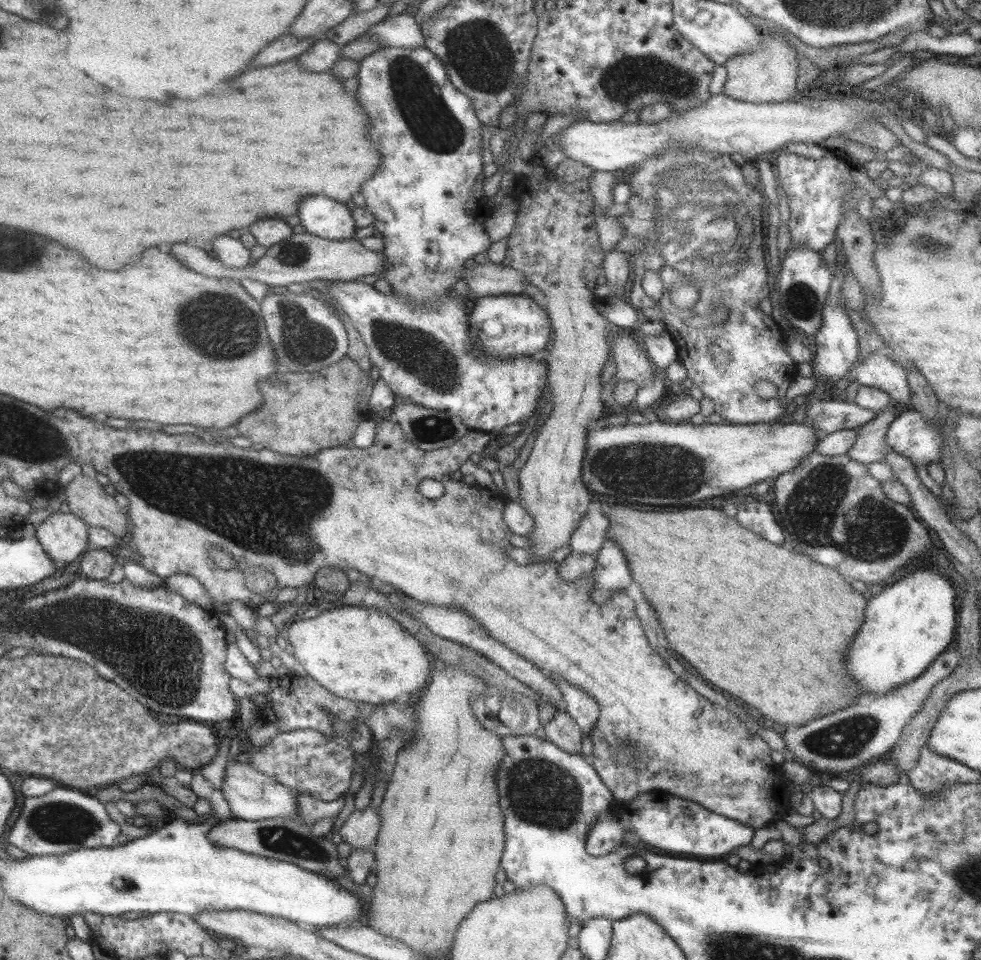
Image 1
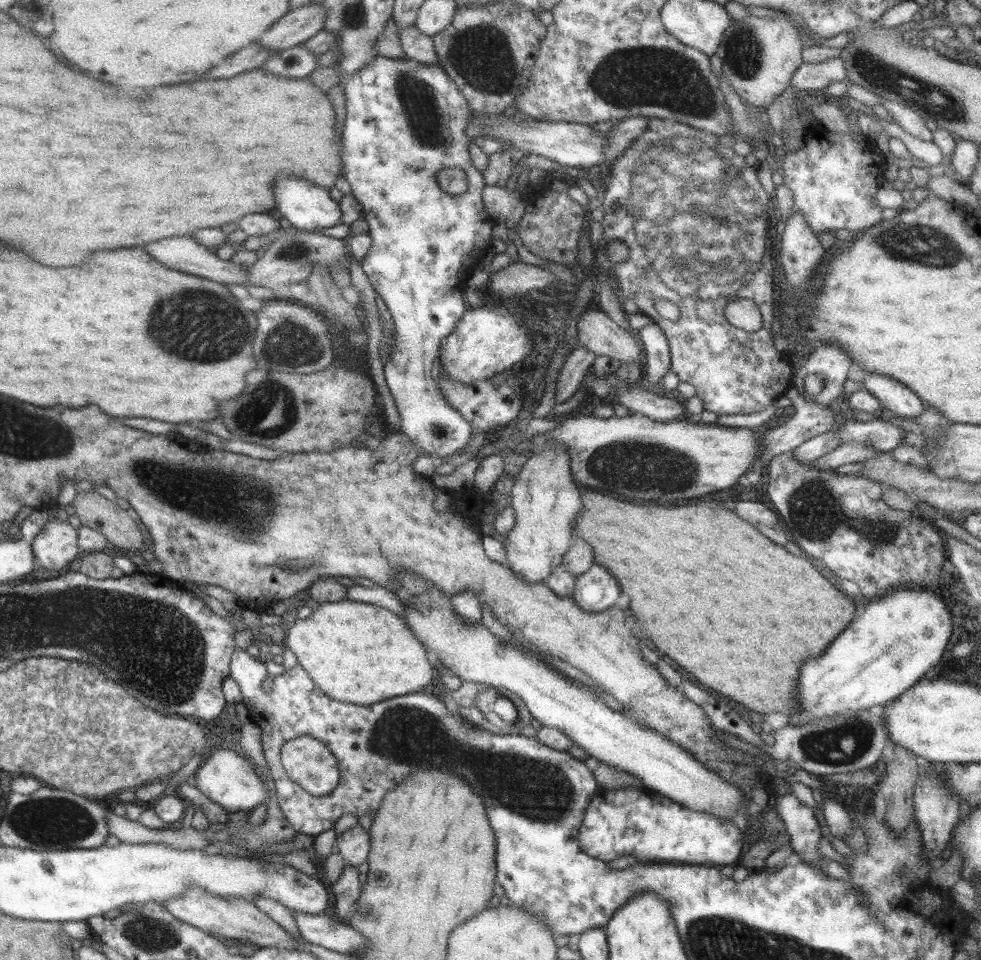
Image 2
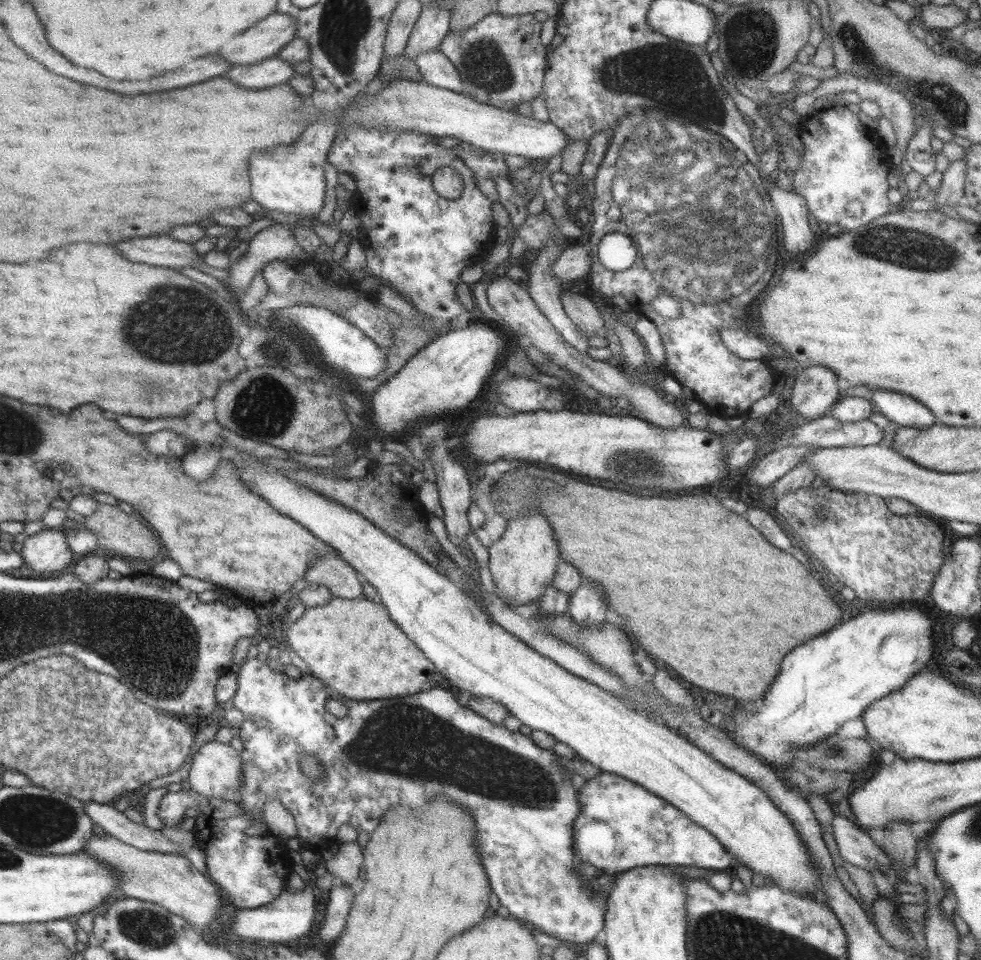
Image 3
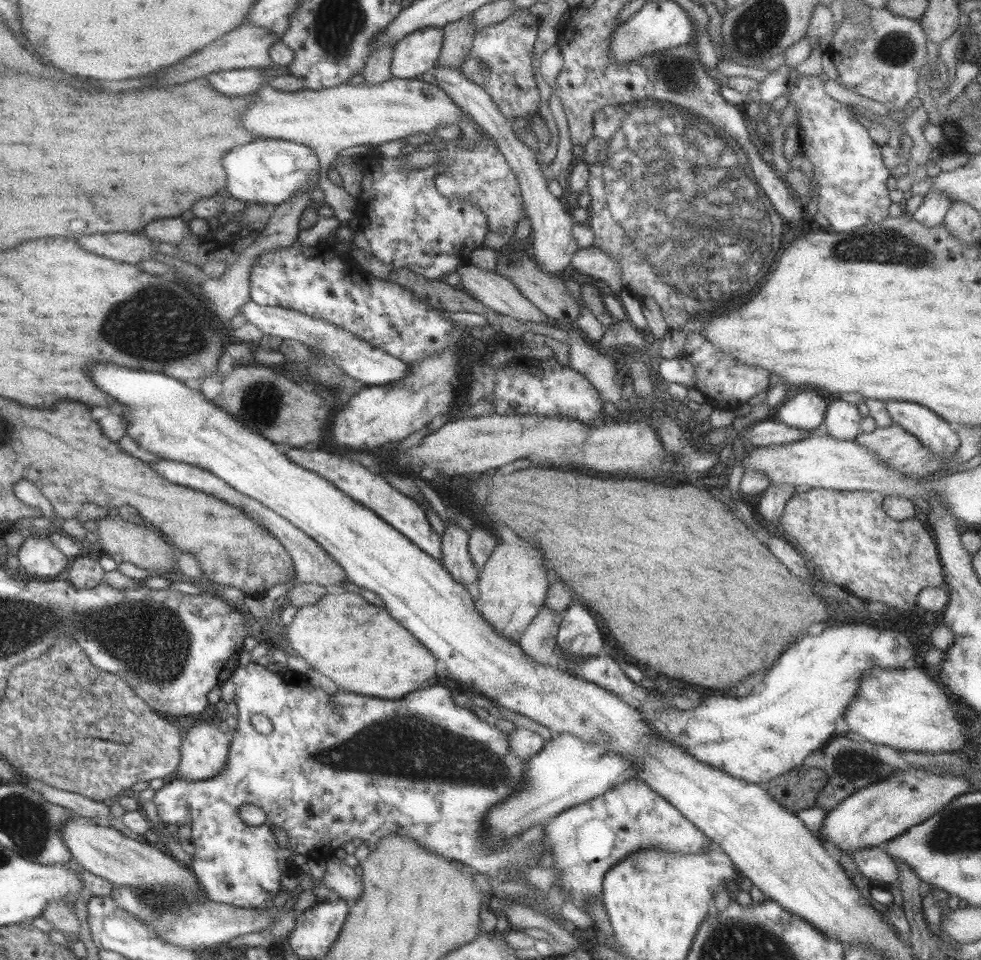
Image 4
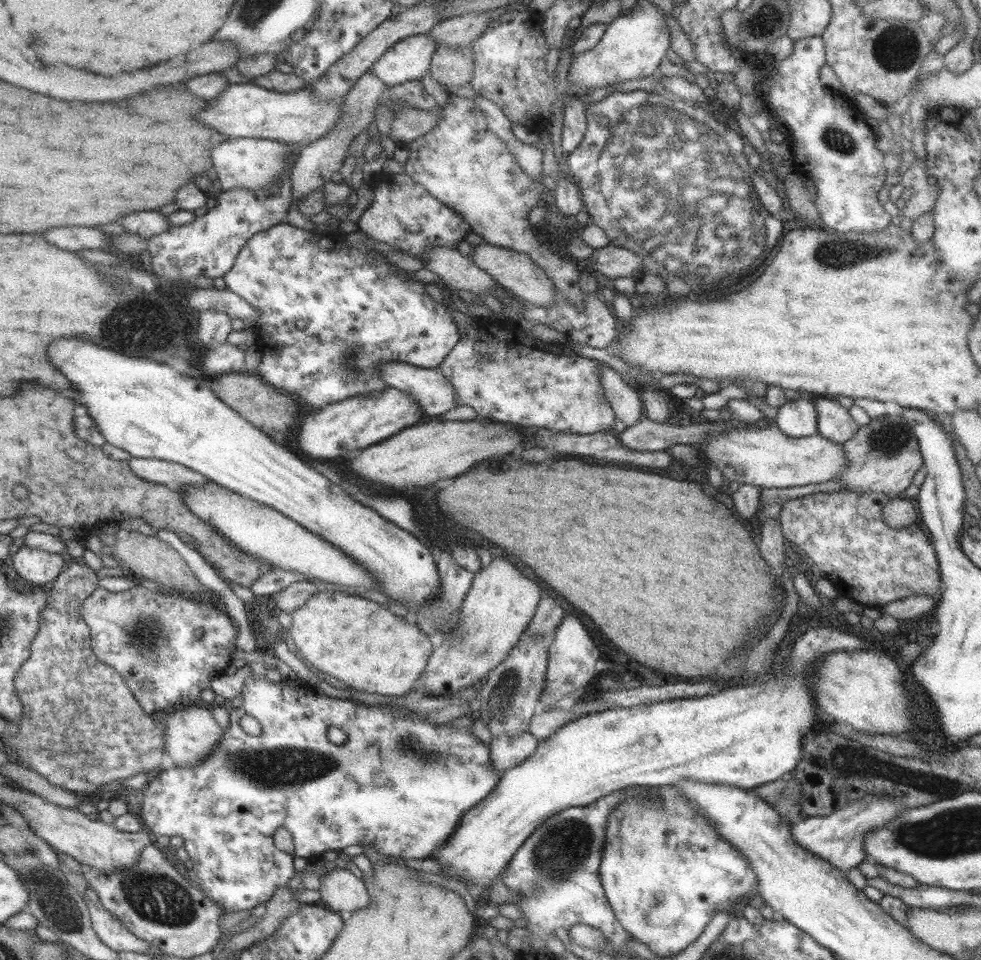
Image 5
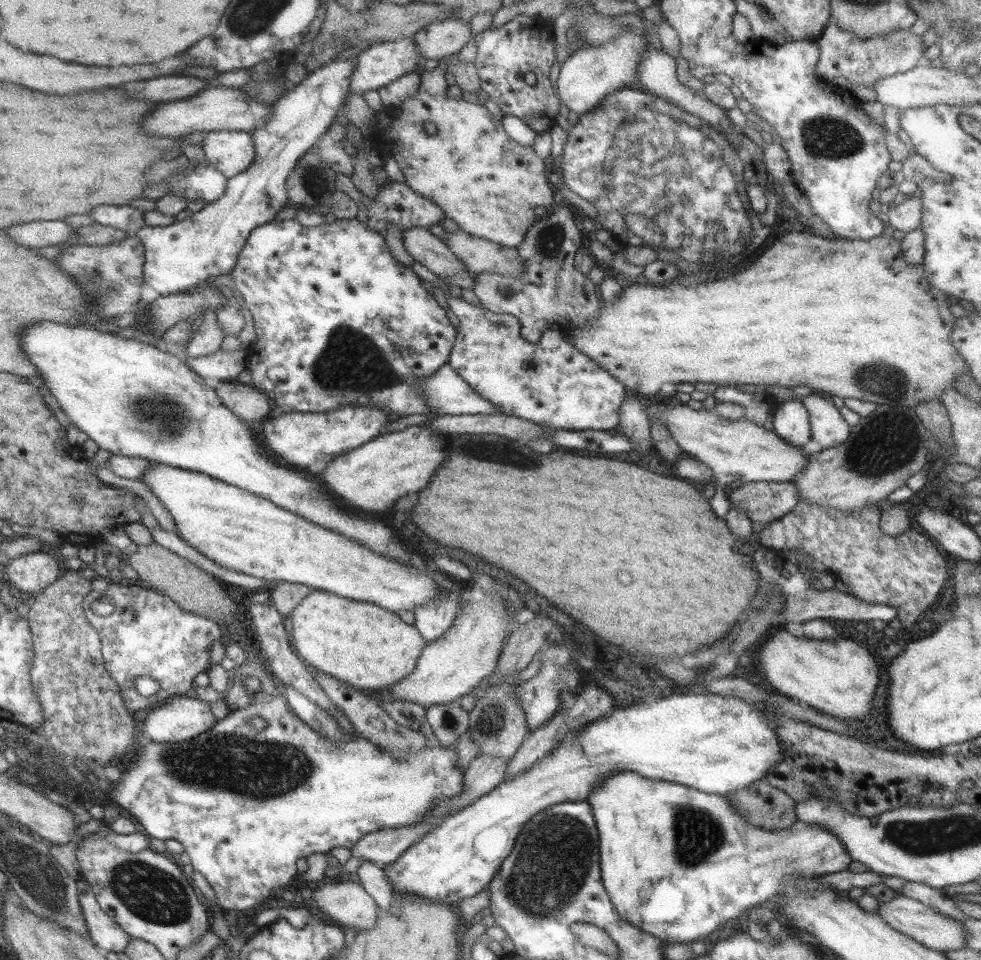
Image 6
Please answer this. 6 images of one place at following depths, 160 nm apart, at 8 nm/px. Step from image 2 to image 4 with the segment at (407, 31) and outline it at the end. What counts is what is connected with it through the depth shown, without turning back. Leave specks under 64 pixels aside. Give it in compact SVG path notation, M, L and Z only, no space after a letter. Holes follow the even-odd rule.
M435 64L431 74L443 92L463 112L470 115L475 127L490 137L496 144L498 152L505 157L511 172L516 176L524 204L524 214L530 220L533 235L532 257L541 270L556 277L561 275L562 270L569 266L572 257L578 251L577 241L571 234L575 221L570 213L570 206L562 206L560 200L549 192L546 178L542 173L543 165L539 164L535 154L517 138L510 127L510 121L499 112L489 94L465 78L457 68L447 68Z

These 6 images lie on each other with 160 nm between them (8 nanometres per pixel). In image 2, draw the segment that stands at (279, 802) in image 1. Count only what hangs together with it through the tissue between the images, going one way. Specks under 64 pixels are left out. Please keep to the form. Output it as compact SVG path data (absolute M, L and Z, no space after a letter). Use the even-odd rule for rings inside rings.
M221 748L215 750L206 760L202 767L195 770L193 776L194 787L211 802L222 806L227 812L239 810L252 810L260 802L267 802L269 787L265 779L259 773L259 769L254 769L237 755L233 748Z

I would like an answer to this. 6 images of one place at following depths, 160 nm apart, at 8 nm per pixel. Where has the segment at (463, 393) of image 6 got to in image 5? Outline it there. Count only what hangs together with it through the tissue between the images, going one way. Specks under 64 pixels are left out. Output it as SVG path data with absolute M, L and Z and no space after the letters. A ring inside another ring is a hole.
M393 362L377 365L377 376L388 387L409 395L423 415L440 416L458 404L447 378L435 370Z

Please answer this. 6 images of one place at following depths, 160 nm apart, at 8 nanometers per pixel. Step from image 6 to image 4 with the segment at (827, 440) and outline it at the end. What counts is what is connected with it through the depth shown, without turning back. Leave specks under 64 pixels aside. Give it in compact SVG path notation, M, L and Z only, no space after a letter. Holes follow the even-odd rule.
M837 397L830 398L824 415L822 427L829 437L837 440L855 439L862 421L855 404L848 404Z

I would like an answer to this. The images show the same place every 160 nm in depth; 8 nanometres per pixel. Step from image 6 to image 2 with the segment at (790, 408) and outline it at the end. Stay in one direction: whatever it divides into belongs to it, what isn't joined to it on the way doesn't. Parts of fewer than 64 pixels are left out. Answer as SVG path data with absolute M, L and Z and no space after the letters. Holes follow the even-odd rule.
M819 342L813 353L805 354L804 361L803 367L796 370L792 378L792 385L797 390L797 393L803 397L803 401L809 400L817 405L827 406L831 401L843 395L843 383L852 373L853 360L847 357L847 353L840 346L837 346L834 342ZM809 374L821 374L825 378L822 390L815 396L808 396L804 390L803 377Z

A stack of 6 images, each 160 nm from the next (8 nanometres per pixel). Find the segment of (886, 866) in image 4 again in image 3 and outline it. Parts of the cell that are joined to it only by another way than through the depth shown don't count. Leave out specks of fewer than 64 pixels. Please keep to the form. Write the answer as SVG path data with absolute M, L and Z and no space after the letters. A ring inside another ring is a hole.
M835 811L832 819L832 834L835 839L839 857L853 867L874 873L885 871L884 853L854 821L839 815ZM880 862L880 866L877 866Z

